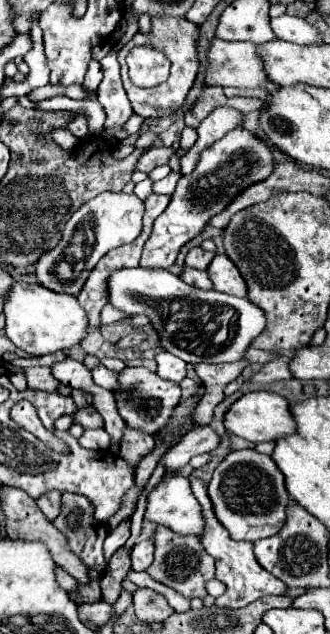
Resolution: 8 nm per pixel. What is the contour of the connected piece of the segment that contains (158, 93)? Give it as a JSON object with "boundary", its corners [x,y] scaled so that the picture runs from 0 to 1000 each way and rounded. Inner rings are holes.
{"boundary":[[[467,25],[464,32],[488,39],[476,46],[494,50],[455,49],[452,57],[461,58],[433,58],[430,52],[415,50],[355,85],[355,93],[367,106],[364,117],[370,131],[385,153],[391,153],[391,159],[397,159],[403,178],[427,181],[433,188],[445,188],[445,185],[500,185],[500,181],[524,181],[530,175],[542,175],[542,172],[555,169],[555,162],[561,162],[561,153],[567,153],[573,140],[585,137],[591,118],[597,118],[597,109],[603,109],[603,90],[597,90],[597,80],[591,80],[591,68],[597,68],[597,58],[603,58],[603,43],[585,39],[585,36],[561,27]],[[427,71],[470,74],[506,84],[506,90],[512,90],[512,96],[518,96],[518,118],[512,118],[512,125],[506,125],[500,131],[476,134],[476,137],[458,137],[458,140],[409,137],[409,131],[397,131],[388,120],[388,107],[379,106],[379,91],[391,85],[391,80],[397,80],[403,74]]]}

